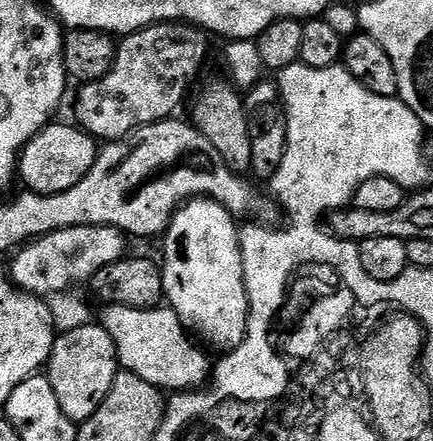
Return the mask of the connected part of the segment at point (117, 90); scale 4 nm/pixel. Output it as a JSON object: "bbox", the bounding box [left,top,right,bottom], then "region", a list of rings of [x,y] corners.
{"bbox":[75,25,208,141],"region":[[[153,25],[123,36],[116,48],[116,60],[110,73],[79,88],[75,122],[80,130],[87,131],[97,141],[115,141],[125,139],[140,127],[173,118],[179,112],[176,110],[180,102],[188,95],[188,86],[204,67],[204,58],[208,55],[208,39],[205,32],[191,25]]]}

